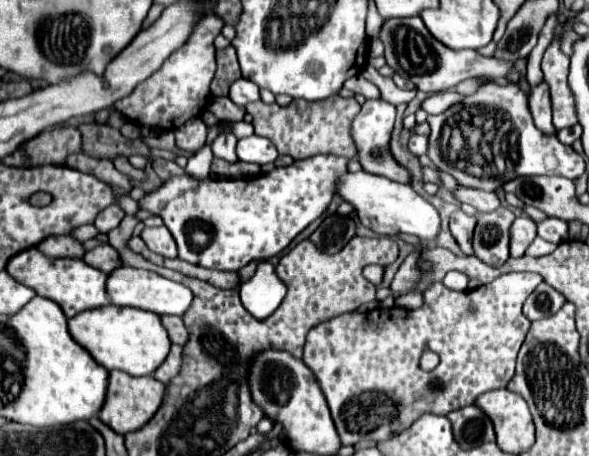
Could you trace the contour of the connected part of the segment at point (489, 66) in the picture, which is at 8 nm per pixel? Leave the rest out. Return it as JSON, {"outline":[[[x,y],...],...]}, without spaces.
{"outline":[[[421,18],[387,20],[381,30],[381,42],[385,46],[387,64],[393,68],[393,72],[399,76],[405,76],[405,80],[411,80],[415,88],[423,92],[443,92],[457,86],[461,80],[467,80],[467,78],[487,76],[489,80],[495,80],[495,78],[511,74],[513,70],[513,62],[509,60],[501,60],[493,56],[487,58],[475,50],[445,48],[445,44],[441,44],[439,40],[433,40],[433,36],[427,32]]]}

